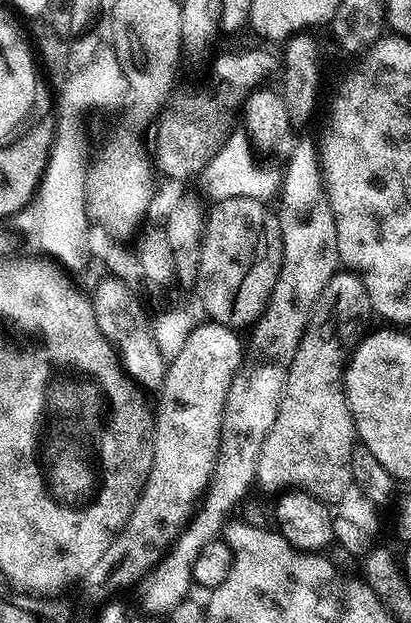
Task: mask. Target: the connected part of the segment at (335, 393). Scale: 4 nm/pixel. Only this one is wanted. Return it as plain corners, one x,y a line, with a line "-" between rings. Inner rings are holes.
340,270
325,284
325,292
311,314
309,324
301,336
301,344
297,344
297,352
293,356
293,364
287,367
287,383
283,399
277,412
277,420
273,420
273,428
265,436
265,444
261,444
261,456
257,460
255,481
261,487
274,492
287,489
304,490
323,502
334,504
338,498
351,490
353,476
353,452
357,447
355,421
347,403
347,393
343,391
343,371
347,368
347,360
352,350
359,345
359,339
368,333
367,321
373,318
369,292
362,277
354,271

